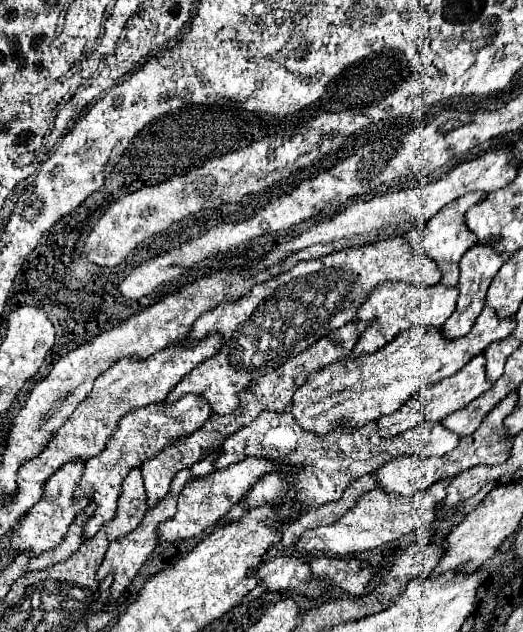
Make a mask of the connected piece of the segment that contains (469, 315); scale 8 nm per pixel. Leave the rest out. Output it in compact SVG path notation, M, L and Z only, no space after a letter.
M474 245L470 247L468 253L464 253L462 261L460 261L460 283L458 283L458 289L460 289L460 297L458 297L458 305L456 305L456 311L450 315L450 319L442 325L442 331L446 337L462 337L466 335L472 325L476 323L478 315L482 313L484 305L486 305L486 291L488 291L488 285L490 281L494 279L494 275L498 273L498 269L504 265L504 259L500 257L500 253L492 247L492 245Z

